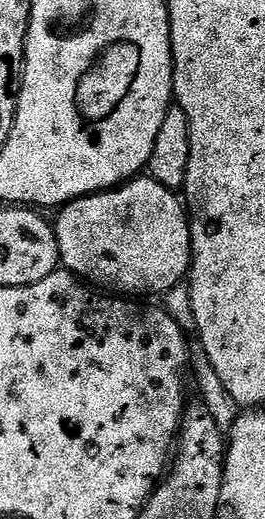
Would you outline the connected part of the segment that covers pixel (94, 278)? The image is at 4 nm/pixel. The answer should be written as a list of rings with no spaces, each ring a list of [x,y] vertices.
[[[130,178],[128,182],[122,182],[111,190],[76,198],[74,202],[66,202],[56,214],[55,233],[60,265],[102,291],[112,292],[117,296],[164,296],[190,277],[193,265],[193,237],[189,231],[191,219],[187,207],[174,191],[168,190],[153,178]]]

